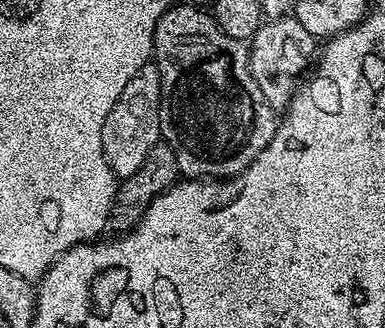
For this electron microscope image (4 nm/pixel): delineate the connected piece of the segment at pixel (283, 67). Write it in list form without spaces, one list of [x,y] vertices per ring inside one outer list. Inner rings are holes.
[[[295,17],[265,18],[260,27],[252,34],[247,49],[248,68],[258,89],[262,89],[262,97],[266,97],[273,112],[283,112],[301,82],[300,74],[307,67],[309,70],[310,64],[317,54],[316,36],[306,33],[306,29],[302,29],[302,25]]]

